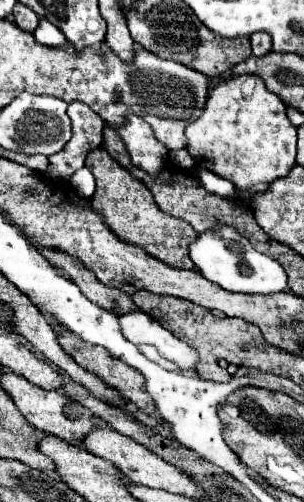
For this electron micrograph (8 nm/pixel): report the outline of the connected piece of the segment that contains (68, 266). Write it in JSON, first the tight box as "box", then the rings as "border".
{"box":[39,248,137,316],"border":[[[39,248],[39,250],[51,262],[51,266],[63,270],[81,288],[81,292],[91,302],[95,302],[97,306],[103,306],[105,310],[111,310],[117,316],[123,316],[123,314],[129,314],[129,312],[137,312],[135,302],[131,302],[131,298],[123,290],[101,284],[95,278],[95,274],[91,274],[77,258],[71,258],[67,254],[51,250],[51,248]]]}

